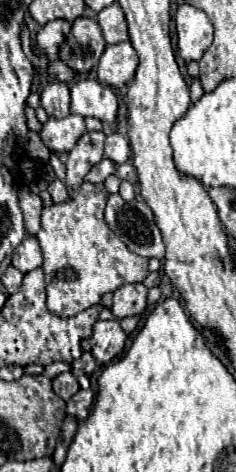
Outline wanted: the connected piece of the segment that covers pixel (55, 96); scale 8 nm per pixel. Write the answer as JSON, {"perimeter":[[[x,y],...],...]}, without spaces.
{"perimeter":[[[50,83],[40,93],[40,105],[48,113],[48,117],[62,119],[70,115],[70,89],[66,83]]]}

